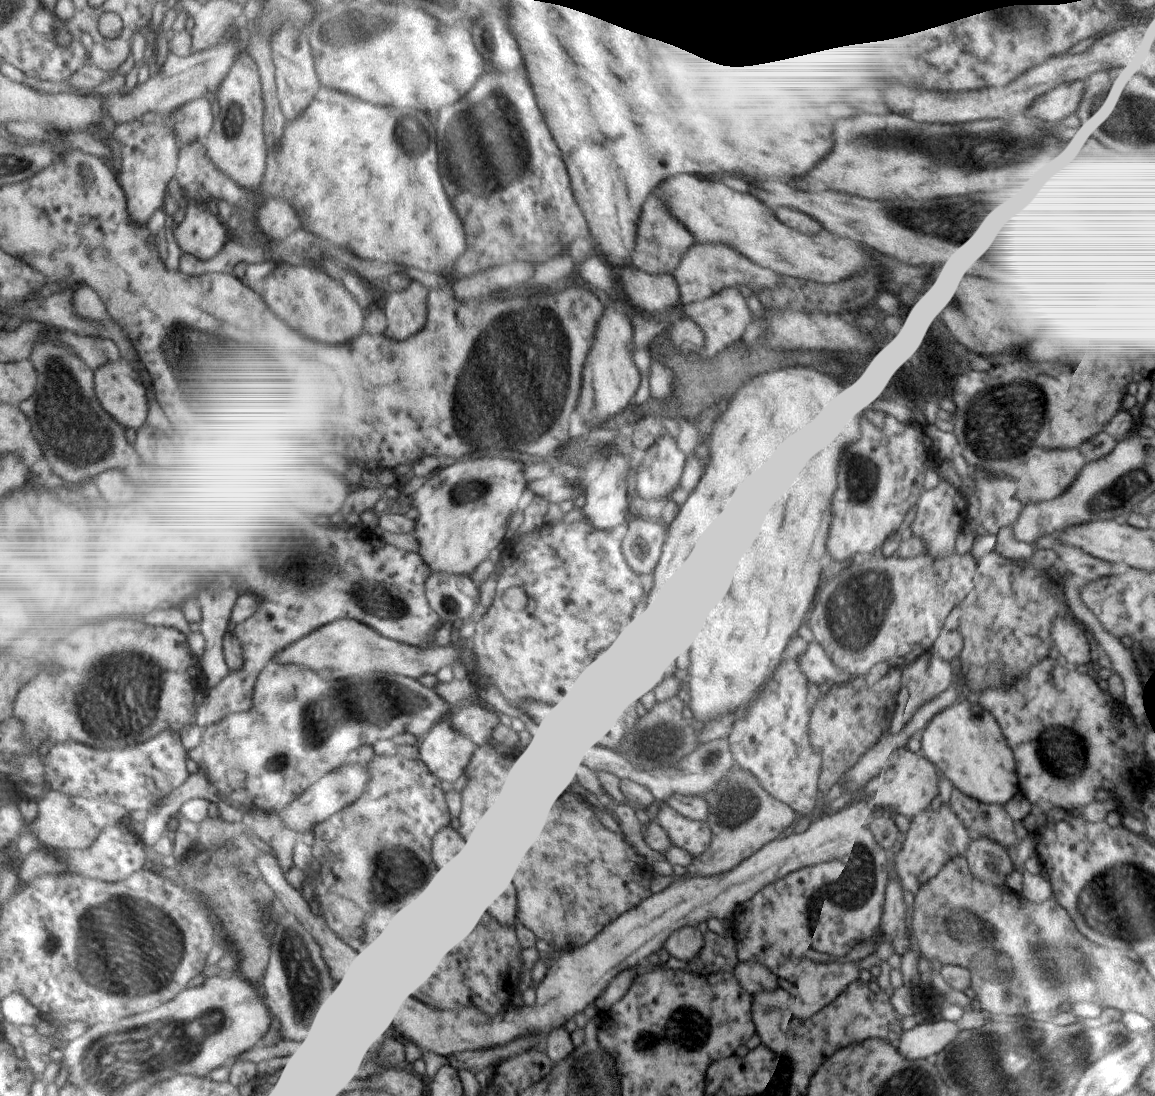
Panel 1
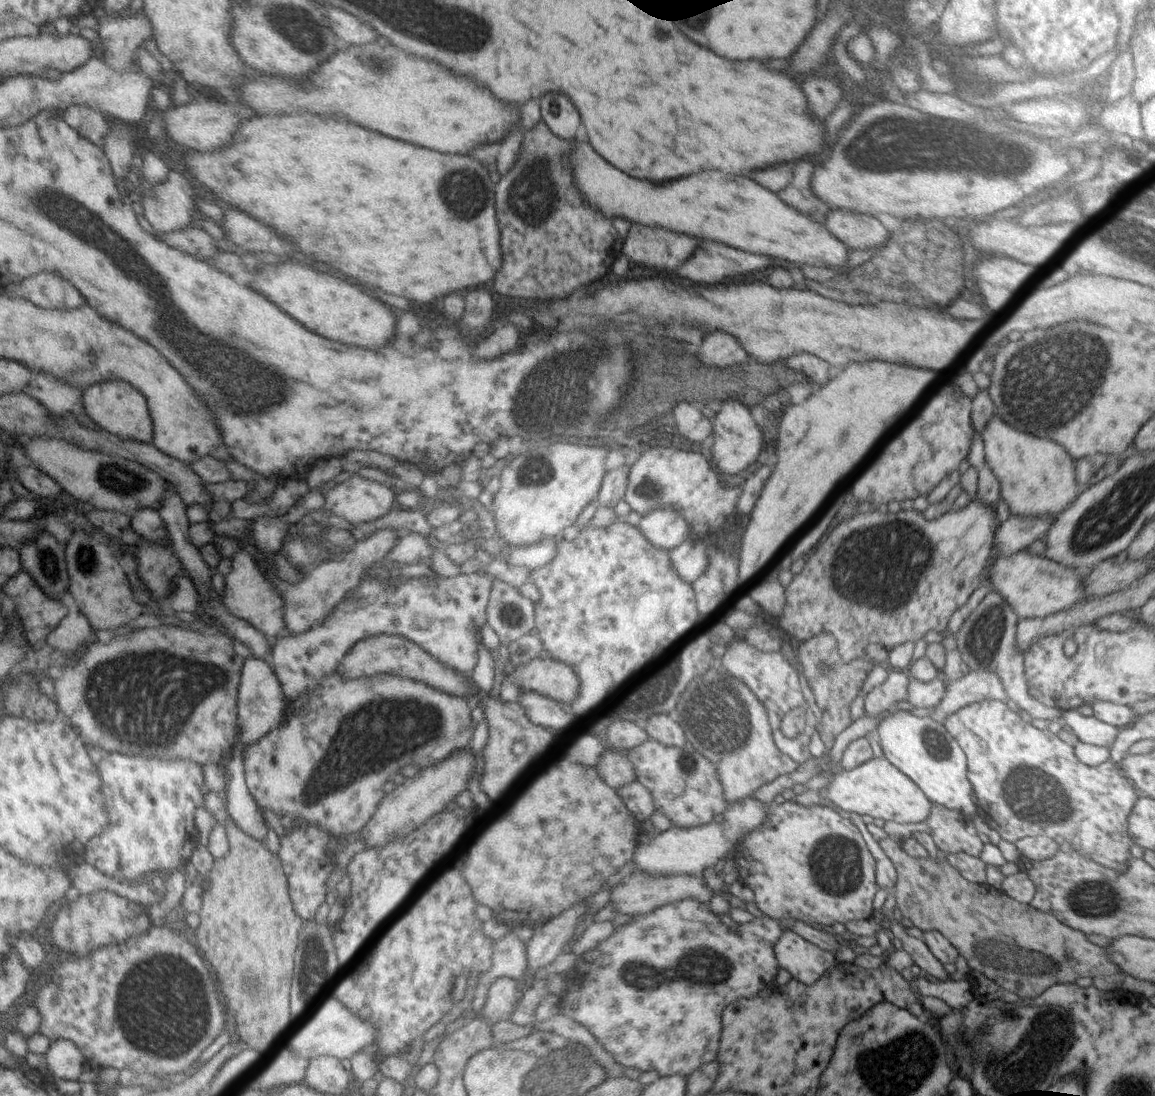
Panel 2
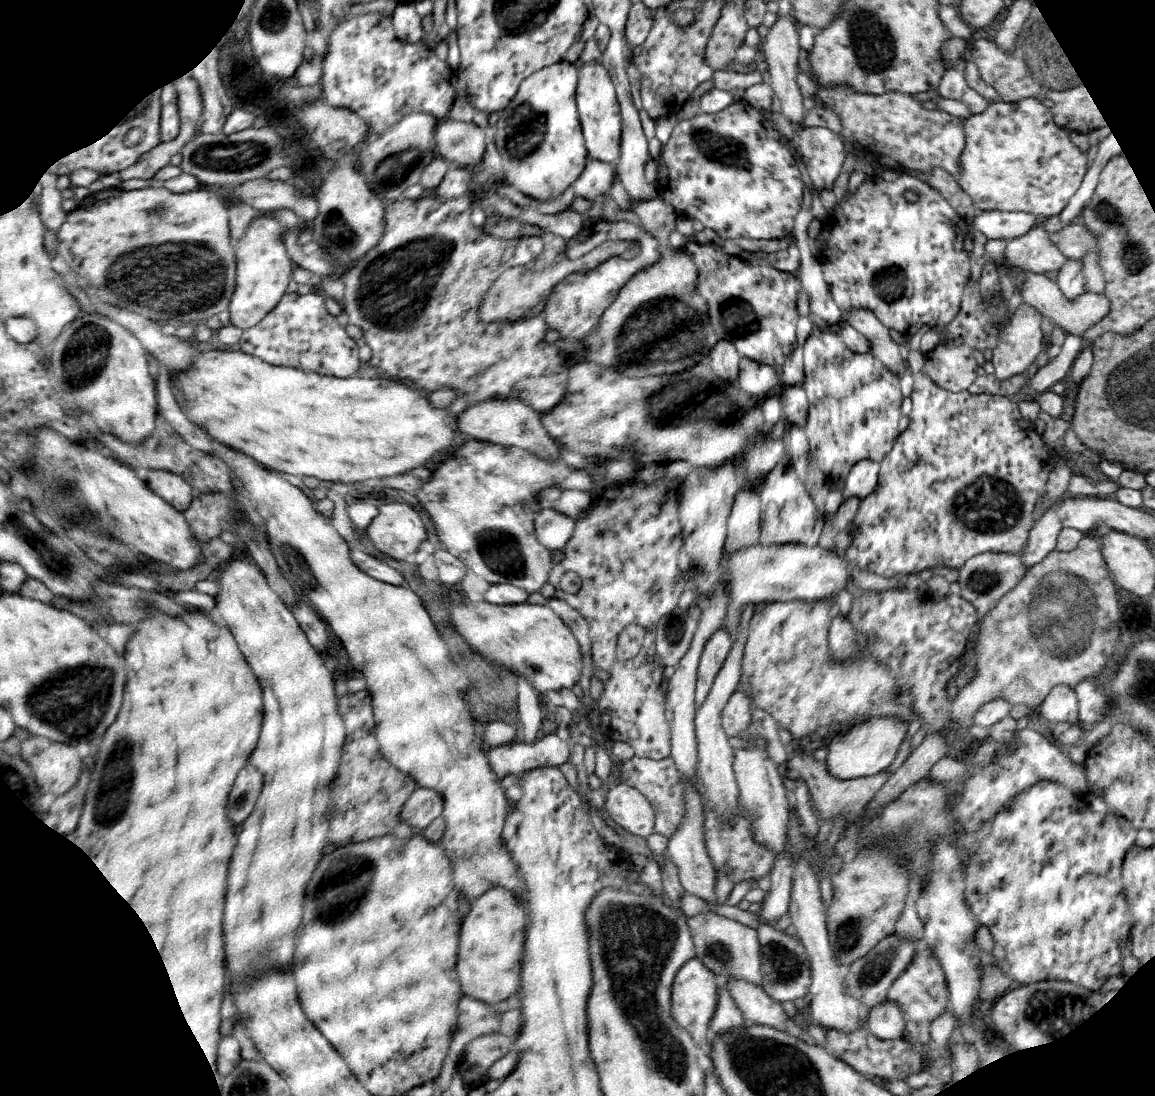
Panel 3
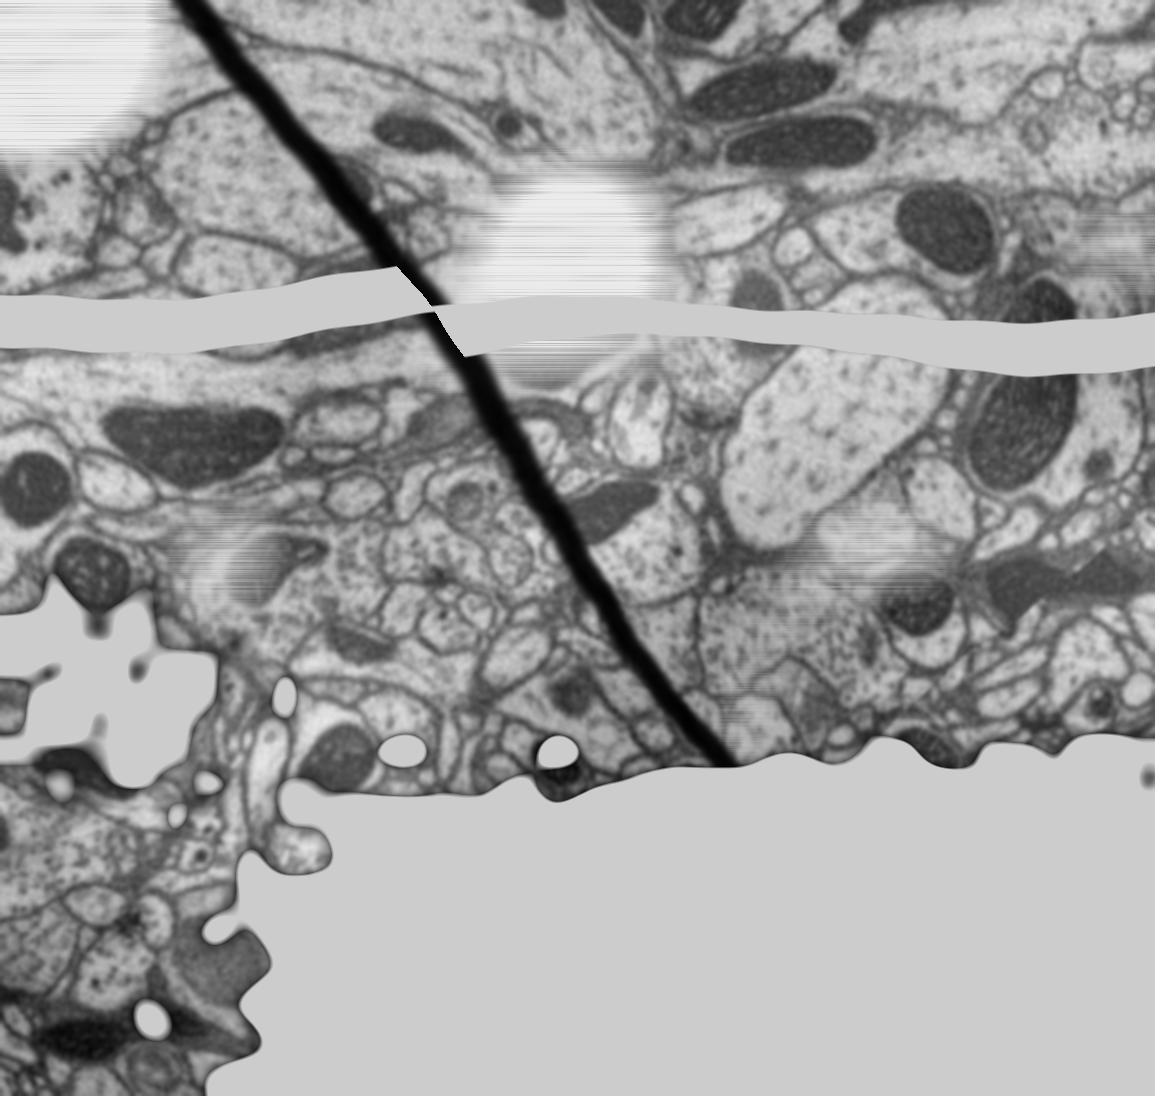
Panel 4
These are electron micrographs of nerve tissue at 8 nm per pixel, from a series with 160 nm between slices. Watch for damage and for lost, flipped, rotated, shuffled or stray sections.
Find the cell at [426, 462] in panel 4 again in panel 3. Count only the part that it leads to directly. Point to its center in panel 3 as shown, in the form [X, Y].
[520, 759]

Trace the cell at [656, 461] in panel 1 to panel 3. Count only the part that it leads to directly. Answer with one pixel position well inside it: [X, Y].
[392, 537]

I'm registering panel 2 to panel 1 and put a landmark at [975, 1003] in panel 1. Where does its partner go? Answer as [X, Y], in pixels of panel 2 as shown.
[976, 980]

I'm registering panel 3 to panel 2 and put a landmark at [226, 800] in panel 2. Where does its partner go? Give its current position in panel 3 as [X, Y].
[950, 728]

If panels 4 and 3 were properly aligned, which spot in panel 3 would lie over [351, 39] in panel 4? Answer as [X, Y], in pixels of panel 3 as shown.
[207, 966]

